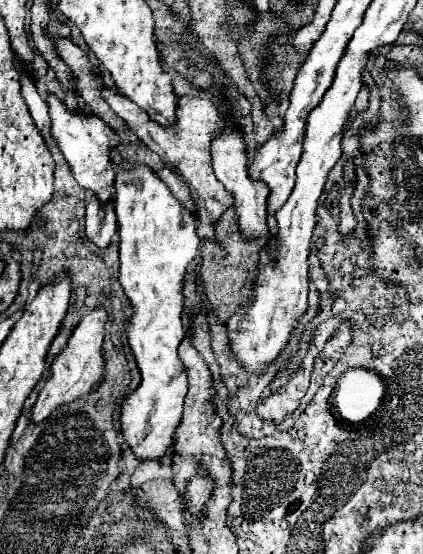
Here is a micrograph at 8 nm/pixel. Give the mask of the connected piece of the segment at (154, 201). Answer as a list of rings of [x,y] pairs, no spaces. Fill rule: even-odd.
[[[133,167],[131,171],[117,169],[117,183],[115,183],[115,213],[119,225],[119,283],[133,307],[133,315],[127,323],[127,343],[133,351],[137,361],[141,383],[139,387],[129,393],[121,403],[121,433],[125,443],[131,447],[133,455],[139,461],[157,461],[161,463],[165,457],[175,455],[175,431],[181,423],[183,415],[183,401],[187,395],[187,373],[177,355],[177,347],[185,337],[183,329],[183,279],[187,265],[195,259],[199,239],[195,233],[195,219],[189,215],[187,209],[169,195],[169,187],[153,175],[147,167]]]

